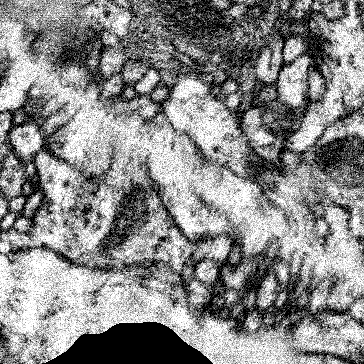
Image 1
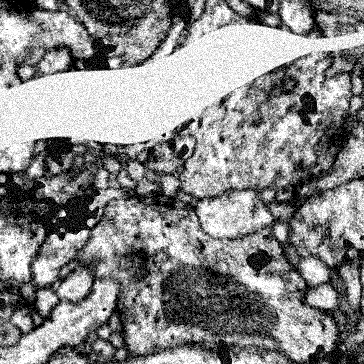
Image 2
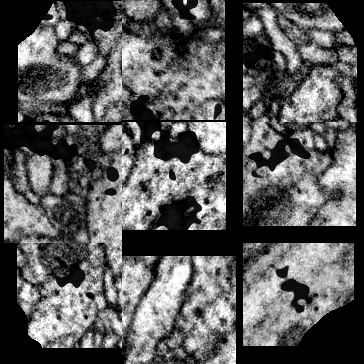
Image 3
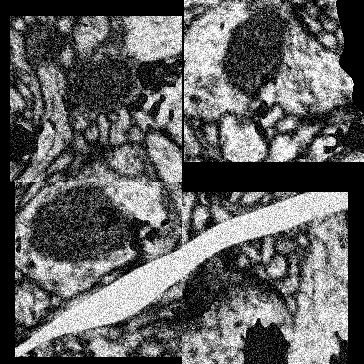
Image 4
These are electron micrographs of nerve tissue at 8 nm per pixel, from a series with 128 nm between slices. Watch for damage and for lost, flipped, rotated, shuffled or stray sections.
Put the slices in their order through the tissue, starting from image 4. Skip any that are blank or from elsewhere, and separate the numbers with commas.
4, 1, 3, 2

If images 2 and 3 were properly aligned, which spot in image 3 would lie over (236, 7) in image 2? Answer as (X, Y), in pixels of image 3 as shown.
(138, 25)

